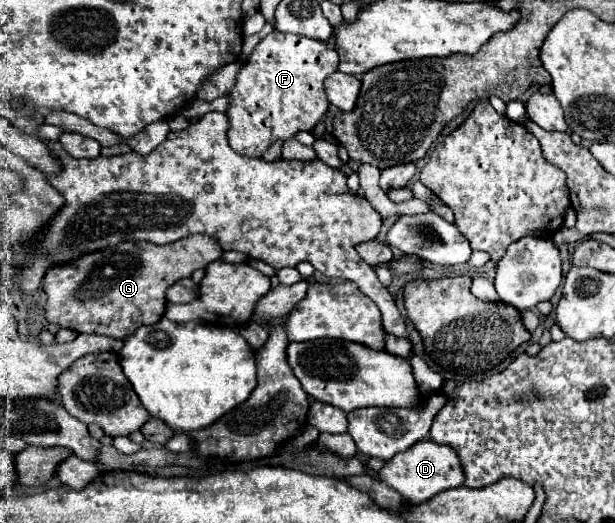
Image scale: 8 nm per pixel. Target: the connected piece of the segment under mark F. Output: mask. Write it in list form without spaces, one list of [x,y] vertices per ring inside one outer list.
[[[272,30],[256,44],[250,58],[242,64],[236,84],[228,92],[230,104],[226,108],[226,116],[230,120],[230,128],[226,136],[230,146],[244,156],[262,156],[278,138],[292,140],[302,130],[312,132],[312,128],[328,112],[330,102],[324,94],[324,80],[336,70],[338,70],[338,52],[334,48],[328,48],[326,42]]]

